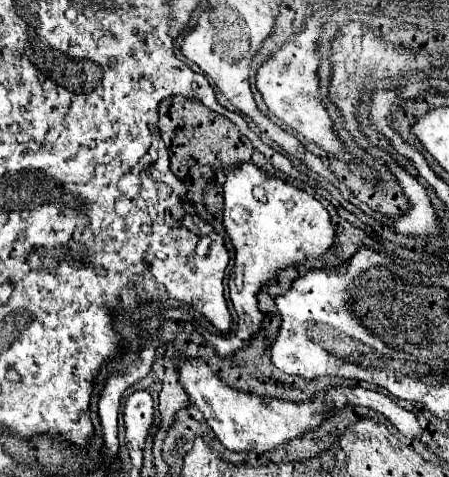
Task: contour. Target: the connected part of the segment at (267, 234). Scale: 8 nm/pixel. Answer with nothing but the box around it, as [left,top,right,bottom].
[222,161,334,351]

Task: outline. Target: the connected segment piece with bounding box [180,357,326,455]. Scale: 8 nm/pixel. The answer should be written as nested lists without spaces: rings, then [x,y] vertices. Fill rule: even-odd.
[[[182,357],[180,361],[180,381],[186,393],[192,397],[196,407],[204,413],[216,439],[230,451],[254,451],[258,455],[274,451],[280,443],[286,443],[314,427],[318,427],[324,415],[324,395],[316,393],[310,401],[292,403],[280,399],[264,399],[254,393],[242,393],[228,387],[200,357]]]

